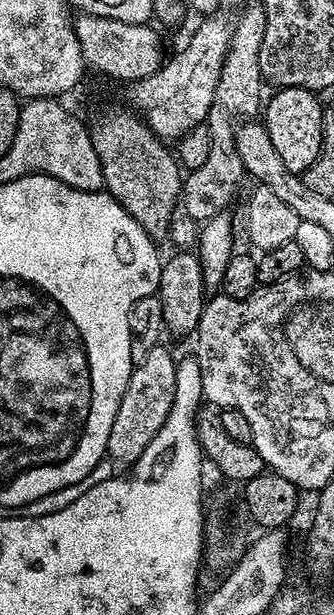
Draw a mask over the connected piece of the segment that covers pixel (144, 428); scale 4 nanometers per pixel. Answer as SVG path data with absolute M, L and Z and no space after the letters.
M161 344L150 348L146 356L133 365L132 375L126 384L122 404L118 404L118 416L114 416L114 425L110 428L107 457L113 463L131 464L146 452L146 444L158 436L170 416L170 404L174 404L174 372L177 359Z

